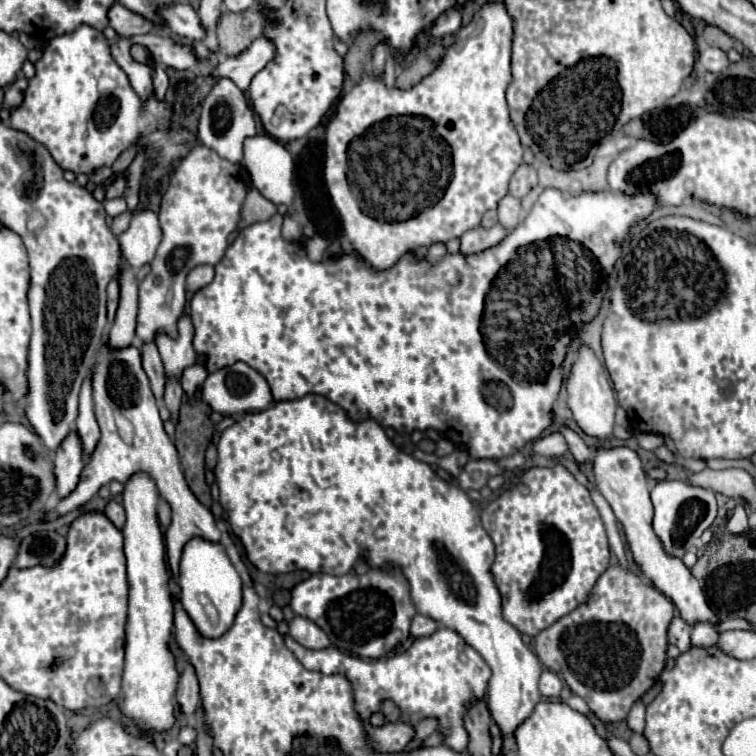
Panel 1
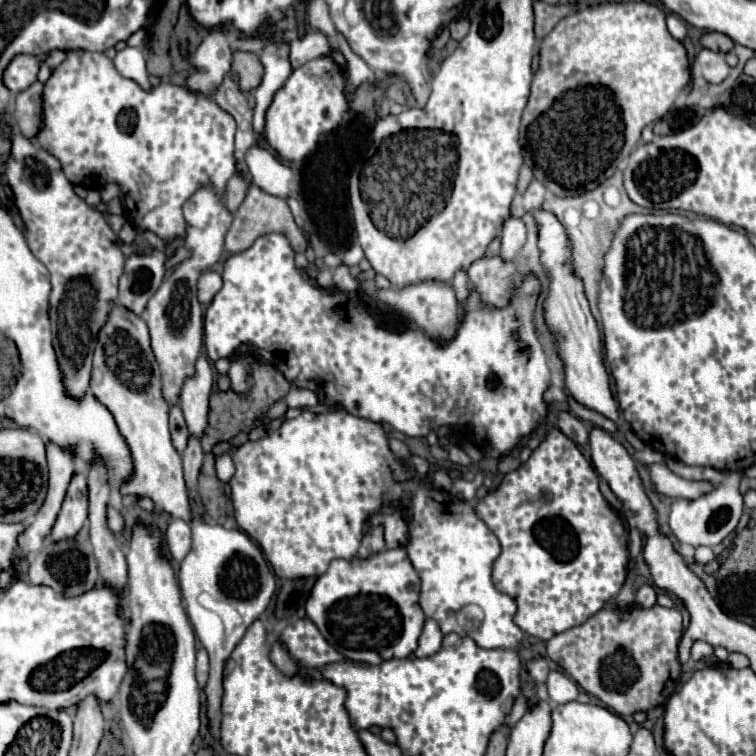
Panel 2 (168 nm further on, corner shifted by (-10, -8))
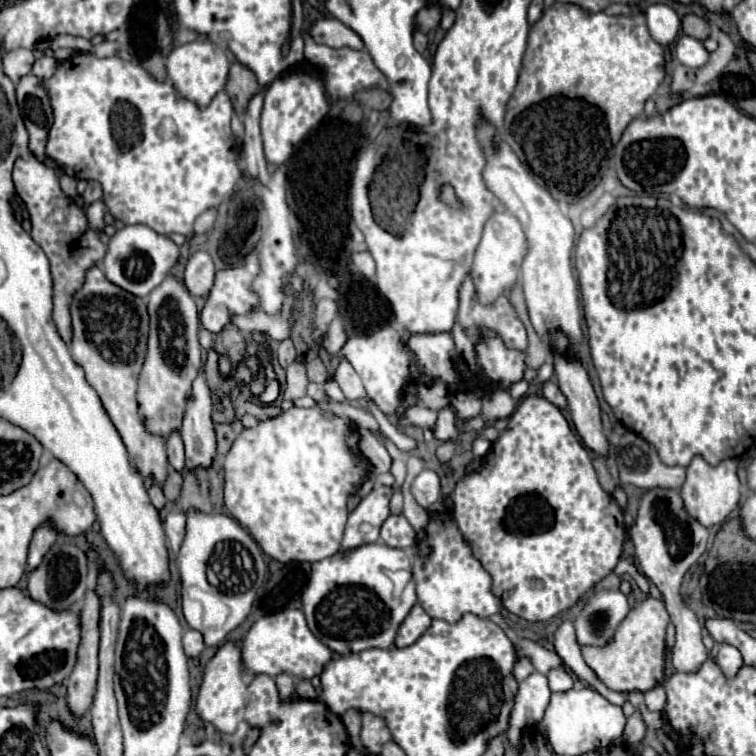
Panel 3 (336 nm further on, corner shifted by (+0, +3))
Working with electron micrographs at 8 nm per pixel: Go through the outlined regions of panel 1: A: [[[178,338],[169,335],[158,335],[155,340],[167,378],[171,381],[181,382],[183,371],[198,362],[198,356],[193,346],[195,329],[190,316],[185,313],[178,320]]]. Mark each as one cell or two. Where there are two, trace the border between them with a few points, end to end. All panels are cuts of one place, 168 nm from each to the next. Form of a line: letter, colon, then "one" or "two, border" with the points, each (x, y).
A: one

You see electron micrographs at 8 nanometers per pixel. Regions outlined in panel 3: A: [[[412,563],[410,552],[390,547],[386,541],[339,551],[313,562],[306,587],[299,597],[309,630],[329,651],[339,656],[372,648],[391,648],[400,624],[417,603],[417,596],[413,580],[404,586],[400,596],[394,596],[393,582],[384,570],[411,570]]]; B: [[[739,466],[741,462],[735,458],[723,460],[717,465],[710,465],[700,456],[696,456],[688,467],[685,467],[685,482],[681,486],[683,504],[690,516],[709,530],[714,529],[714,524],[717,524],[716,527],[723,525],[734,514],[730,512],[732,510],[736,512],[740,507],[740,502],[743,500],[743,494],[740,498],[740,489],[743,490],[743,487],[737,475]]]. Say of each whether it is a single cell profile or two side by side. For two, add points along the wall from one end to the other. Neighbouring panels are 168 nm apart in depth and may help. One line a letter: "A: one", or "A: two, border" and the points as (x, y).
A: one
B: one

